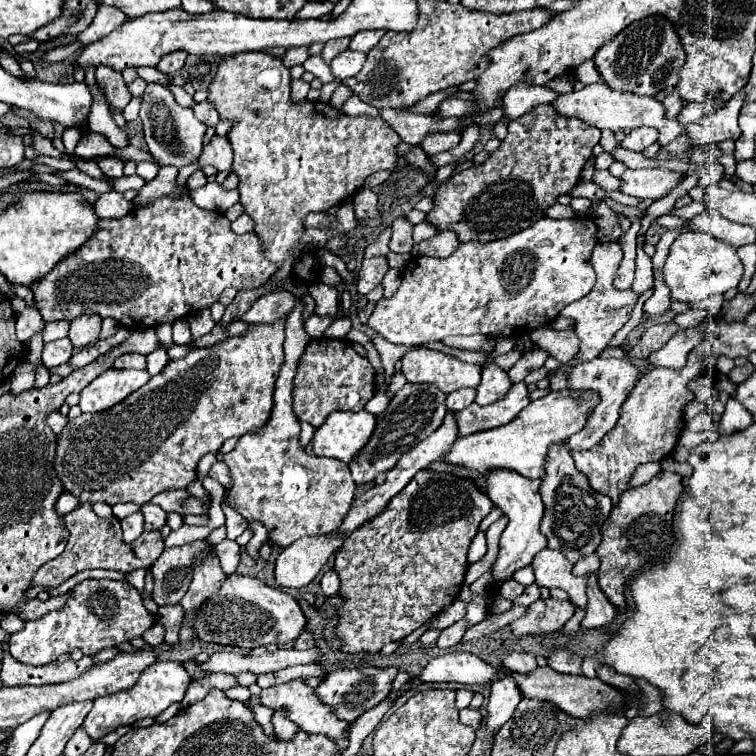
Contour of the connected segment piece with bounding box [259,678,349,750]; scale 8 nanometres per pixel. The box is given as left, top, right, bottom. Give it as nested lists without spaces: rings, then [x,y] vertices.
[[[295,678],[291,682],[285,682],[285,684],[279,684],[279,686],[271,686],[267,690],[261,690],[261,696],[259,698],[261,698],[261,704],[267,706],[267,708],[271,708],[273,712],[285,710],[285,716],[291,722],[295,722],[301,730],[305,730],[309,734],[325,734],[329,738],[335,738],[337,740],[337,746],[341,750],[347,748],[347,744],[349,744],[349,732],[347,732],[349,724],[345,720],[339,720],[335,716],[335,712],[323,700],[319,700],[319,696],[315,694],[315,690],[311,686],[307,686],[303,678]]]

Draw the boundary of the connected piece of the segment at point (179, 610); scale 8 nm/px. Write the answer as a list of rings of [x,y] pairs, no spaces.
[[[180,604],[162,606],[158,609],[156,621],[165,627],[165,642],[171,645],[179,644],[183,616],[184,610]]]

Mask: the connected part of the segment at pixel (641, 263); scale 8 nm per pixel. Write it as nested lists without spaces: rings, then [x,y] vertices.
[[[637,248],[637,268],[635,268],[635,282],[631,286],[637,294],[643,294],[645,290],[653,288],[653,264],[651,258]]]

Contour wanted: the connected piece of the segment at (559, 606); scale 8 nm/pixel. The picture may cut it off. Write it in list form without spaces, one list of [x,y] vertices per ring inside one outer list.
[[[537,600],[527,608],[527,614],[511,624],[511,630],[517,636],[523,634],[547,634],[565,626],[565,622],[573,616],[575,606],[569,600]]]

